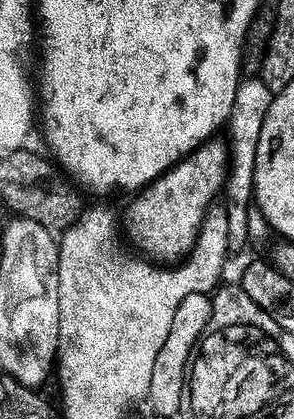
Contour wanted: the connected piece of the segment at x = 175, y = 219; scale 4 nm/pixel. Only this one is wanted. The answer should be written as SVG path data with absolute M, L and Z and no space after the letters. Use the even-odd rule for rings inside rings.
M222 138L207 140L149 188L137 193L126 212L126 232L142 251L139 253L154 262L178 262L189 257L202 234L210 208L223 195L230 168L230 144Z

